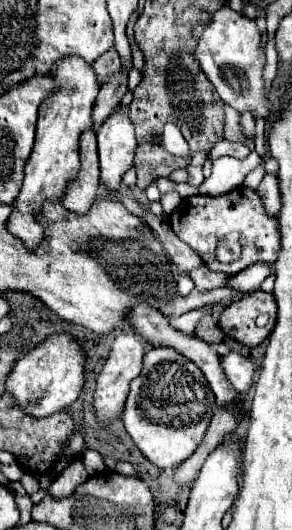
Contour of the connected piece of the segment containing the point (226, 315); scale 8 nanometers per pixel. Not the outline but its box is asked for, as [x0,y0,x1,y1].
[218,291,276,347]

